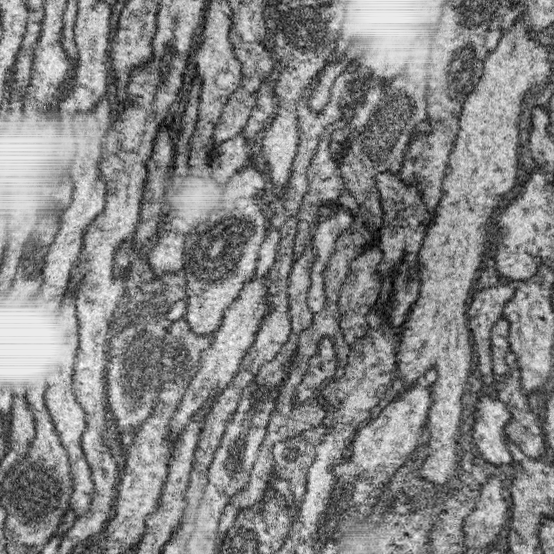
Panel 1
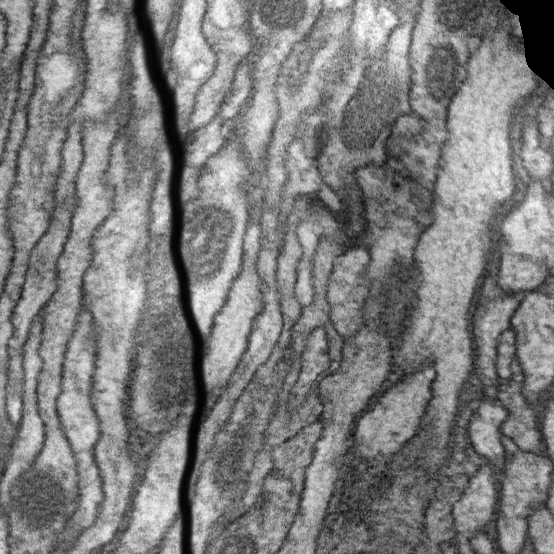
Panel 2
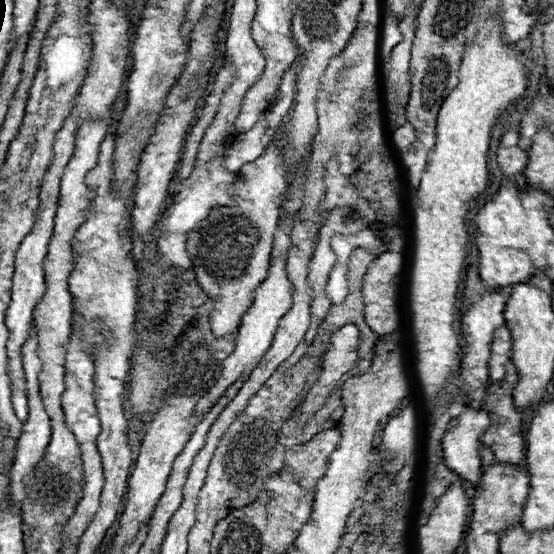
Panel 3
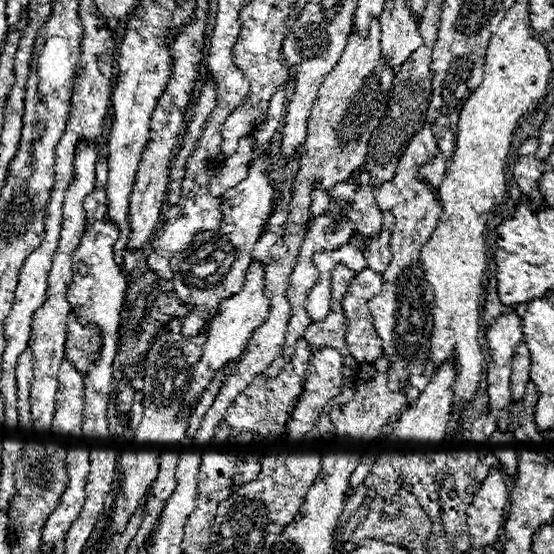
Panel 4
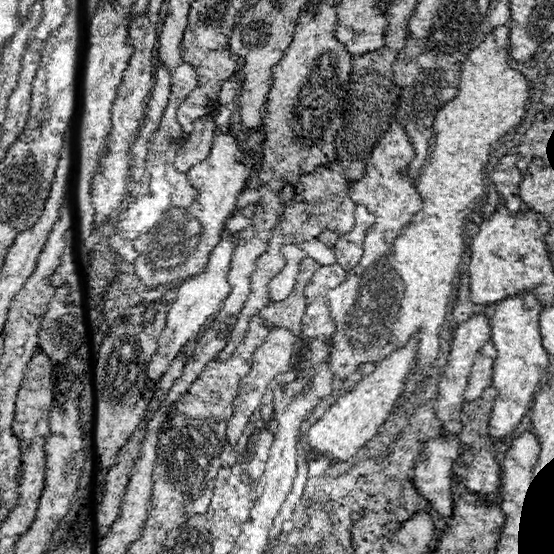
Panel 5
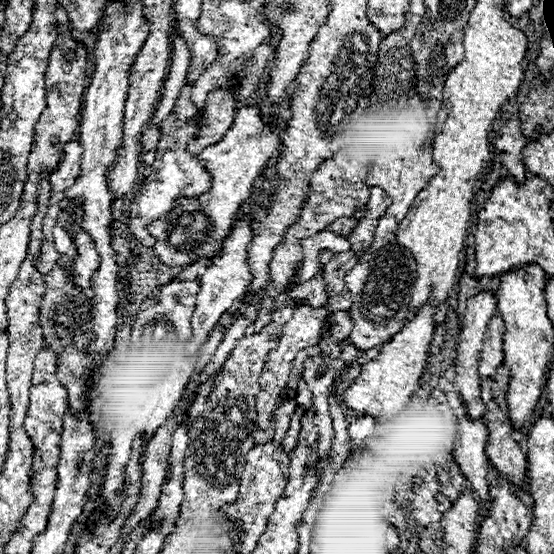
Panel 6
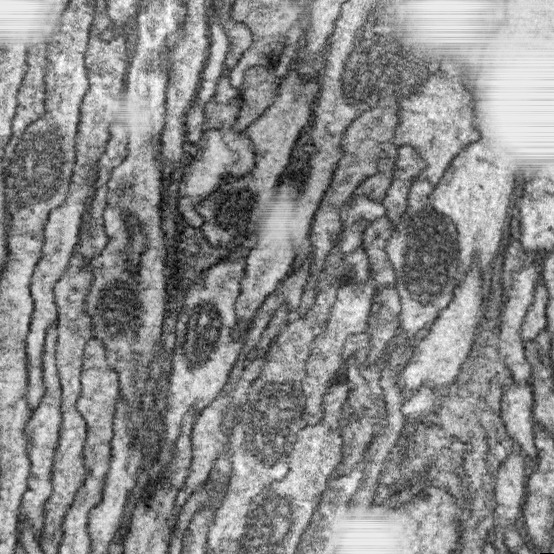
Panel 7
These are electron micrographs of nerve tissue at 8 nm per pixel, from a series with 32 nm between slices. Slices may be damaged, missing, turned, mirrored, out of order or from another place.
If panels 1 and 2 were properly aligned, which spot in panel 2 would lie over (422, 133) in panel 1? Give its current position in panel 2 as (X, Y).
(406, 128)

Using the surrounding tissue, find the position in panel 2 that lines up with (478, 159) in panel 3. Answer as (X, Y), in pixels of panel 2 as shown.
(502, 163)

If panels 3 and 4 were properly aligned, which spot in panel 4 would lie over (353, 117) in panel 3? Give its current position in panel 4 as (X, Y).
(340, 131)

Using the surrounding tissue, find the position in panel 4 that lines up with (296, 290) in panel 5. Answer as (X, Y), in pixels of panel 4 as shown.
(336, 306)

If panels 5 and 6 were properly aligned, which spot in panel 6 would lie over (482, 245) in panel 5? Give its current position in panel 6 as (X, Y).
(487, 213)

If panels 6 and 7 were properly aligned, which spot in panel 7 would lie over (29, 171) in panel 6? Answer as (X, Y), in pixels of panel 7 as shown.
(76, 152)

